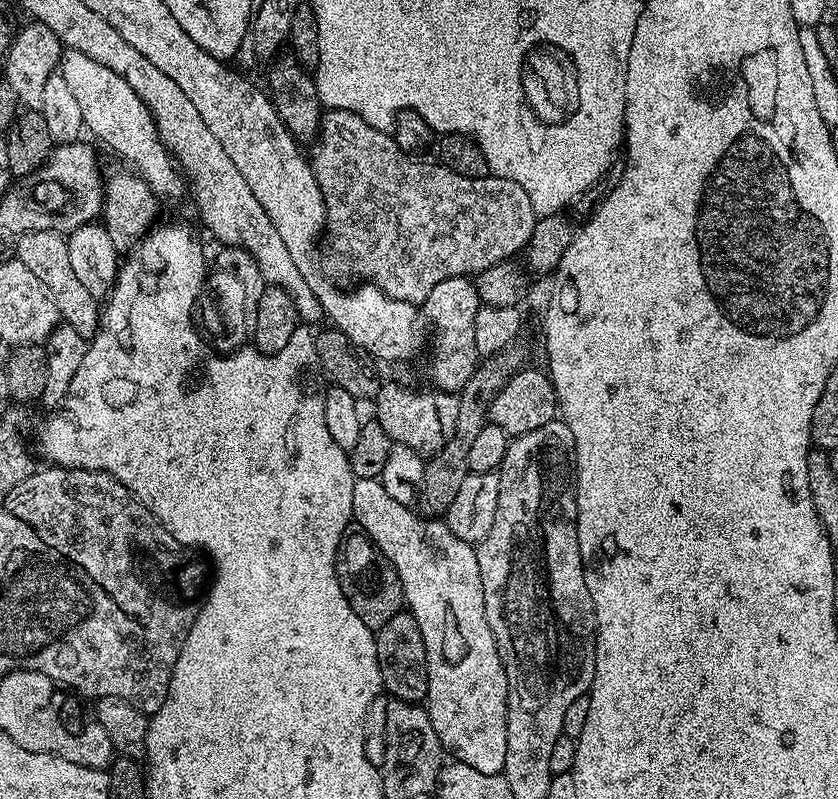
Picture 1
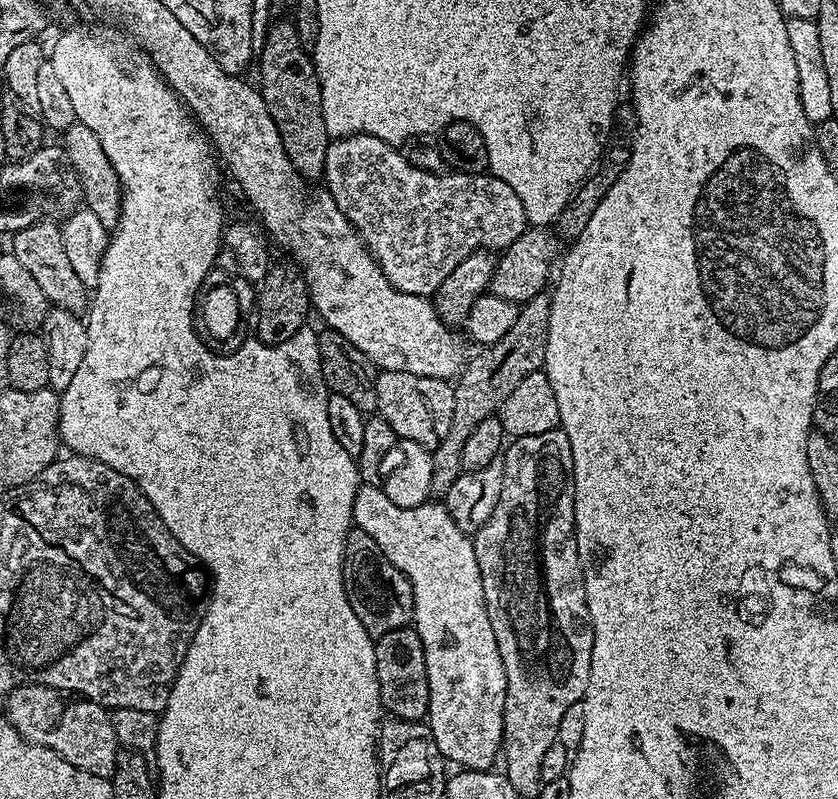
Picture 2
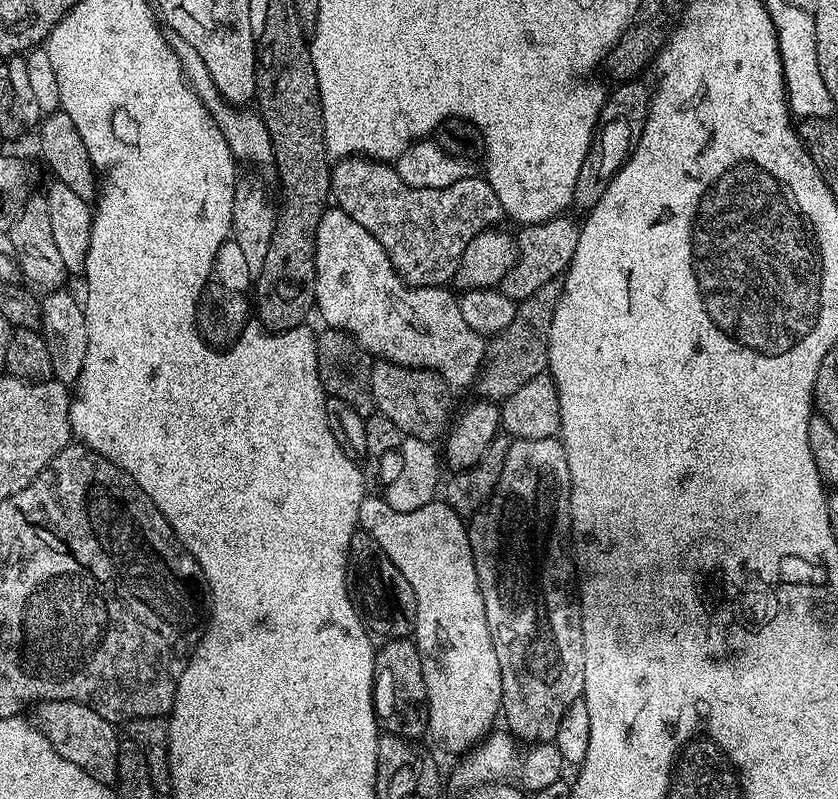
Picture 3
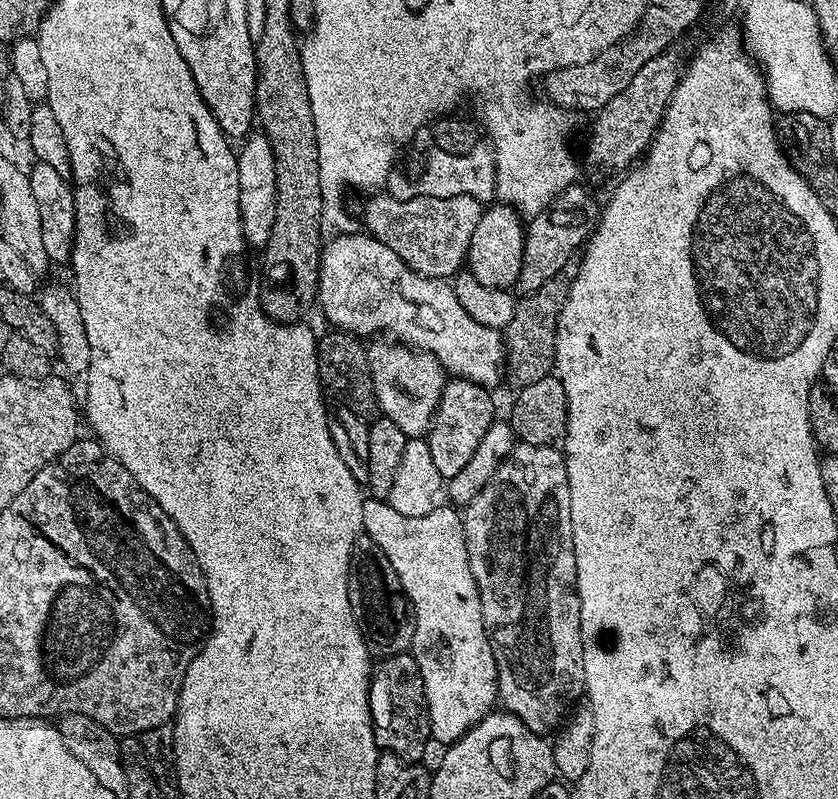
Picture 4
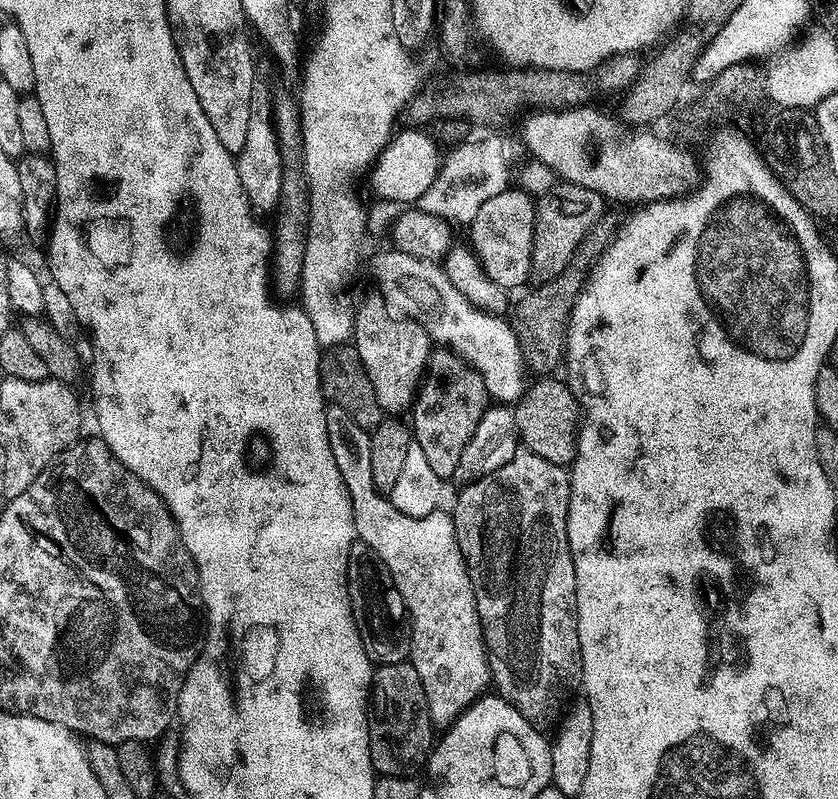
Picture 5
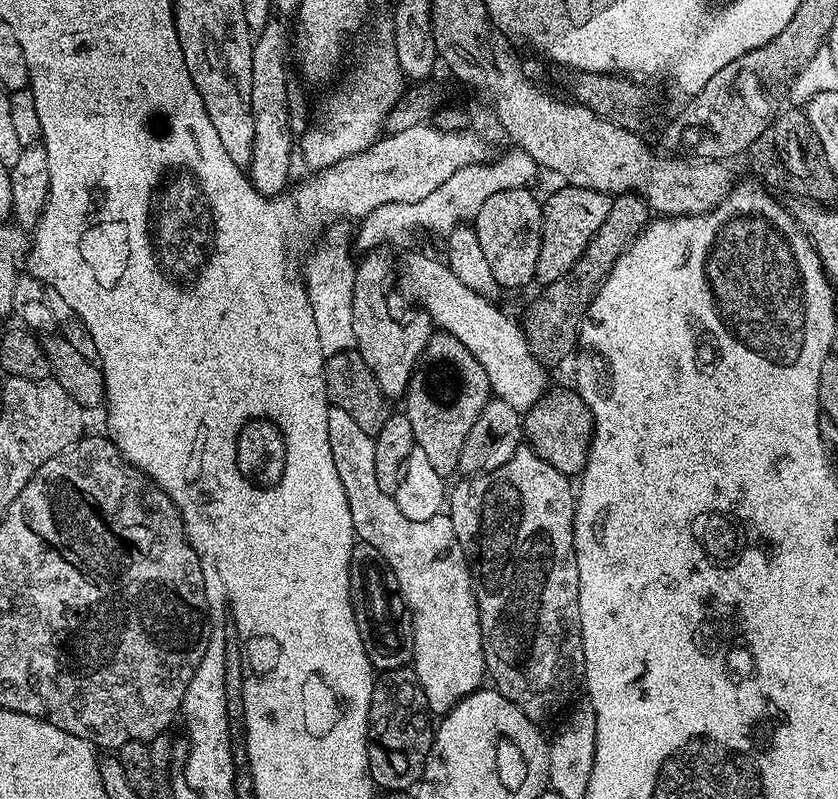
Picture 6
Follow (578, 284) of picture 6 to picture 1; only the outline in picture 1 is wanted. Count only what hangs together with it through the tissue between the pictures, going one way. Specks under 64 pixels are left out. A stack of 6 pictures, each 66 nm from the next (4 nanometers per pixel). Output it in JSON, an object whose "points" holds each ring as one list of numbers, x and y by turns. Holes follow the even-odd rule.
{"points":[[520,346,504,348,501,352,495,352,494,355,481,359,477,363,474,374,466,382,466,386,461,388,458,395,458,426,454,428,454,434,445,440,442,450,438,450,433,456,427,457,424,466,424,477,422,478,422,486,420,487,420,499,418,508,423,515,429,518,440,518,445,515,450,506,450,502,454,502,454,498,458,494,458,489,462,487,462,482,466,482,468,477,468,459,470,458,470,446,474,442,474,438,478,438,478,430,482,430,488,420,488,407,492,405,492,399,498,394,498,390,502,390,502,386,506,386,506,382,512,375,521,368,525,367,524,352]]}

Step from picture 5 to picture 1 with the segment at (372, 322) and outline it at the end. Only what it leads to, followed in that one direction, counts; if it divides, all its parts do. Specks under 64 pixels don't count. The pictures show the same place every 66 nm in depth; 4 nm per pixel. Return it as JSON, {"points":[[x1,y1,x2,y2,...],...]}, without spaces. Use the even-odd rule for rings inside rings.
{"points":[[384,382,374,397,374,405,376,404,374,419,380,423,382,430,386,430,386,434,390,434,395,443,410,446,410,450,425,458,442,450,445,440,454,434,454,428,458,426,460,401,459,395,454,392,427,391,419,392,418,389,407,388,404,384]]}

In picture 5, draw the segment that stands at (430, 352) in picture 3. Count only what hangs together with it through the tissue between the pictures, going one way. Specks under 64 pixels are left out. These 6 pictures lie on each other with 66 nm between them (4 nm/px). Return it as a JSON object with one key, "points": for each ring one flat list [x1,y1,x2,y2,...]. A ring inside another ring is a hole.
{"points":[[399,250,384,252,372,264,376,275,376,284,380,287,379,295,393,313,409,320,416,320,428,331,428,338,436,346,447,346,455,356,465,360,475,372,480,372,486,382,486,390,493,401,504,406,515,405,524,394,526,387,526,369,520,353,520,343,514,334,511,323,504,316,490,316,487,312,472,308,462,293,446,278,443,267,431,260,419,260]]}

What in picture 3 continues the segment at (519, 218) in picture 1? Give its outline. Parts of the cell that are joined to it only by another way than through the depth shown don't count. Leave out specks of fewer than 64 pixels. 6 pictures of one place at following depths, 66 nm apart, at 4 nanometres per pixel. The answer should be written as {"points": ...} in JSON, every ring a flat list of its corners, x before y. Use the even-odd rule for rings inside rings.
{"points":[[340,158,331,165,332,191,335,203,358,226,366,226,374,238,386,250,394,270,413,288,434,288,444,286,455,277,470,238,489,226,499,225,505,215,498,194,488,185,487,179,465,178,442,189,411,188,399,177,395,167,388,162,373,162,368,158]]}

